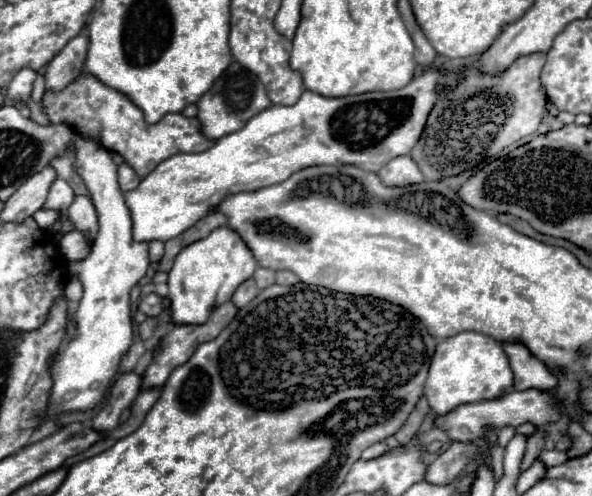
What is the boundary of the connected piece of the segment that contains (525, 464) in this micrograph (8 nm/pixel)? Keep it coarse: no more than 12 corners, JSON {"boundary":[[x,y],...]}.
{"boundary":[[543,432],[527,438],[527,450],[521,462],[521,472],[533,464],[543,450]]}

